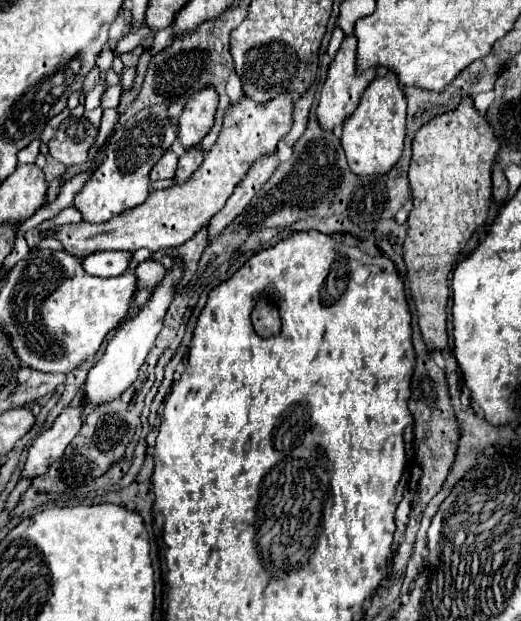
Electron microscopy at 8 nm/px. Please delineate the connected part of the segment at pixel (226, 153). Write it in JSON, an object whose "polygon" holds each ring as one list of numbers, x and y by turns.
{"polygon":[[292,92,280,94,264,104,254,102,250,96,242,96,238,102,232,102,224,112,224,124,218,134,218,140,212,144,208,154,204,156,202,166,192,174,188,184,172,186,166,190,152,190,144,204,122,212,120,216,102,222,102,224,66,224,60,226,56,234,42,232,42,238,52,236,58,238,66,252,76,258,84,258,92,252,102,250,126,250,134,252,138,248,148,248,150,252,158,252,162,248,180,246,186,240,194,238,198,230,202,230,210,218,224,208,226,200,238,186,238,182,246,176,250,166,262,158,276,152,276,144,290,132,292,128,292,108,294,96]]}

